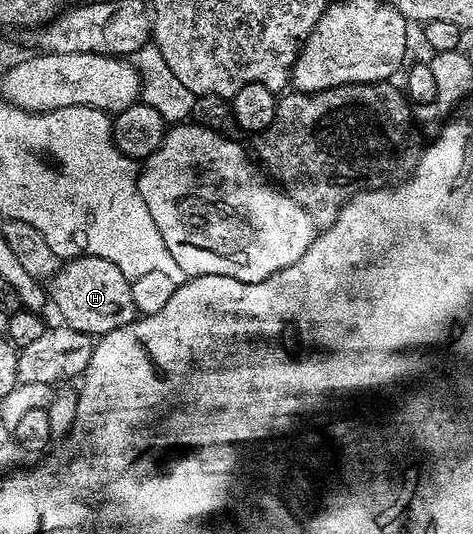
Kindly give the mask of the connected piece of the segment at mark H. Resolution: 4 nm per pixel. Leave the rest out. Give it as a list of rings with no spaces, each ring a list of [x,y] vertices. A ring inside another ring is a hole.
[[[77,256],[59,263],[58,272],[48,281],[48,300],[58,307],[63,325],[97,338],[132,323],[139,315],[132,302],[130,281],[107,258]]]

